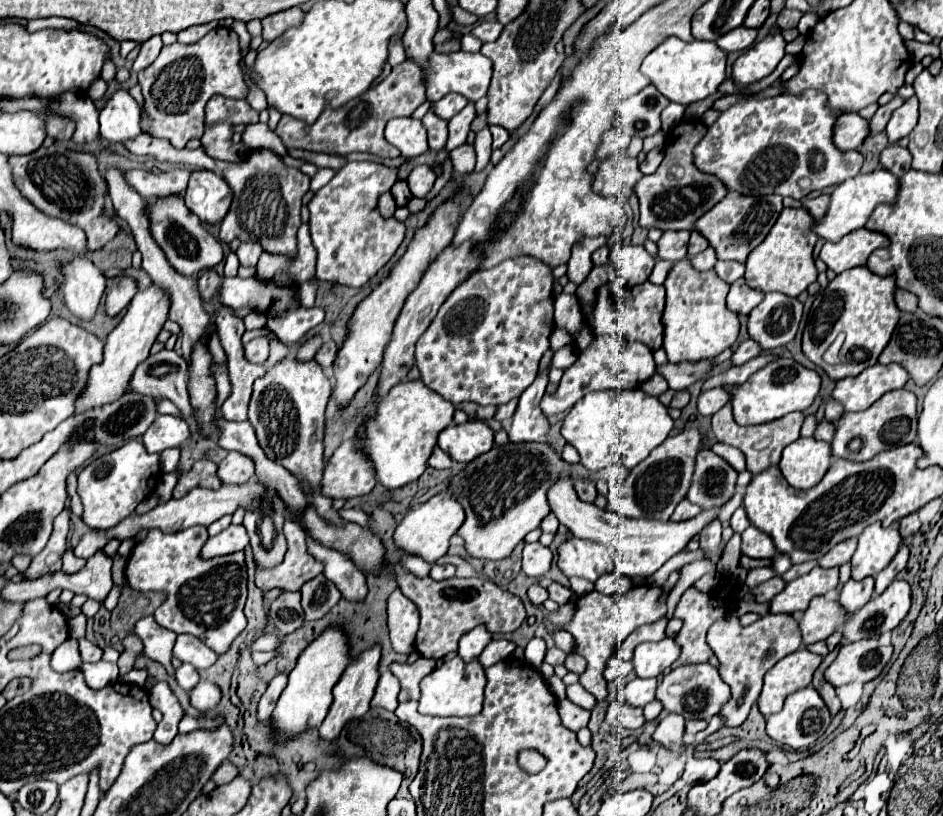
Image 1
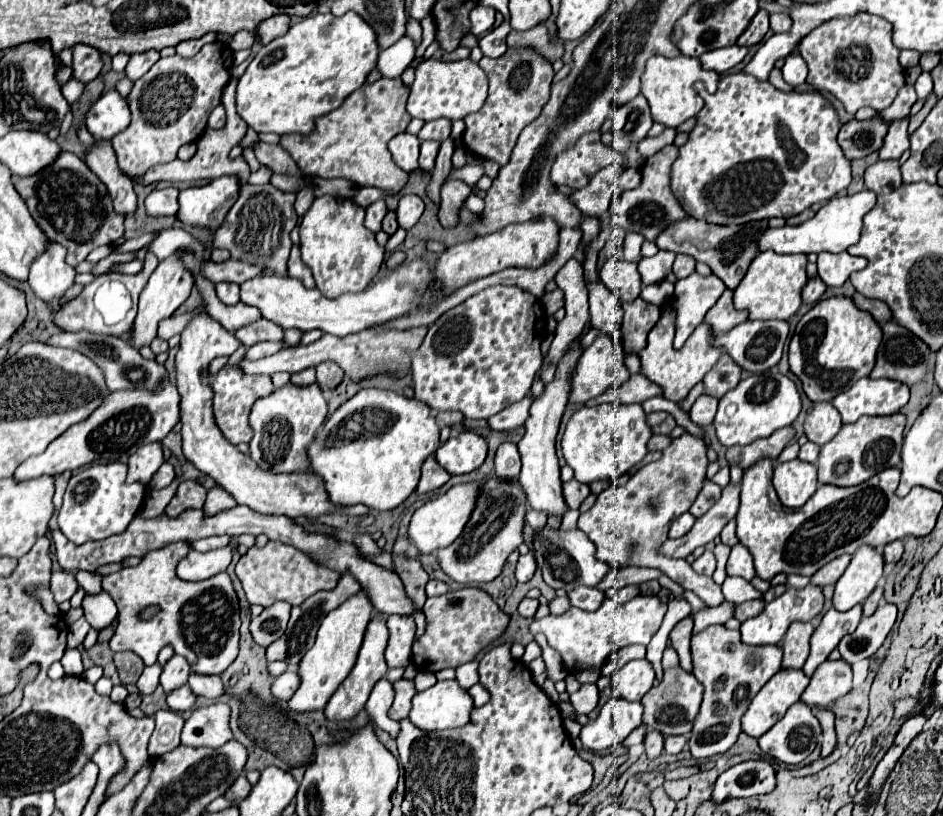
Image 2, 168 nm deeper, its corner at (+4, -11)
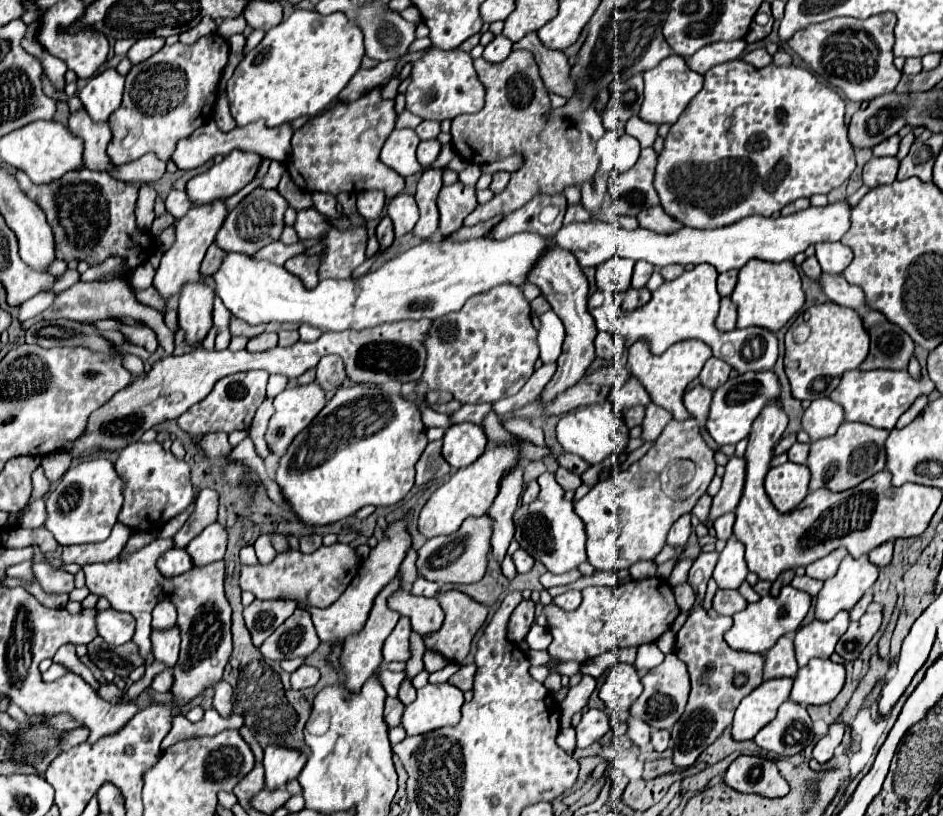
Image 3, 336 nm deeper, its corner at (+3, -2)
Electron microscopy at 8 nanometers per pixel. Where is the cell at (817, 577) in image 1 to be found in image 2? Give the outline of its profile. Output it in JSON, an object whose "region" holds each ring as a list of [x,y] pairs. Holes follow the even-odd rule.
{"region":[[[806,585],[802,591],[788,587],[786,593],[780,595],[778,599],[770,601],[758,617],[752,617],[752,619],[742,623],[742,627],[740,627],[742,641],[748,643],[748,645],[778,645],[782,641],[782,637],[786,635],[790,623],[794,623],[794,621],[810,621],[822,611],[822,607],[824,607],[822,587]]]}

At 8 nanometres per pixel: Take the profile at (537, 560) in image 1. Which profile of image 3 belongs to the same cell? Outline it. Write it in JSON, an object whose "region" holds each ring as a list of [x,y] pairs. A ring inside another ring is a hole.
{"region":[[[519,548],[511,558],[513,558],[513,562],[515,562],[515,566],[517,566],[517,572],[519,572],[519,574],[529,572],[529,570],[533,568],[533,562],[535,562],[535,560],[533,560],[533,556],[529,556],[523,548]]]}

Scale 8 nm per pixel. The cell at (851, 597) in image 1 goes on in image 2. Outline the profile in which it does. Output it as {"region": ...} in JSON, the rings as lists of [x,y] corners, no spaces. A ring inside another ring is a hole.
{"region":[[[854,605],[854,609],[850,611],[838,611],[832,607],[822,617],[810,641],[810,655],[802,667],[808,677],[818,669],[818,665],[822,665],[828,659],[830,651],[840,643],[844,635],[854,633],[860,619],[862,619],[862,605]]]}

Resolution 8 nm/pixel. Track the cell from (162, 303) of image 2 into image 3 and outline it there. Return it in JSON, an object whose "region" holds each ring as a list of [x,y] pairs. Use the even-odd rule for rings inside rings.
{"region":[[[215,200],[211,204],[201,204],[193,206],[181,220],[175,222],[175,242],[173,246],[163,254],[159,270],[155,274],[153,286],[161,292],[161,296],[173,296],[181,290],[183,284],[187,282],[197,282],[199,276],[199,264],[207,252],[207,248],[215,242],[215,236],[219,228],[223,226],[229,210],[225,200]]]}

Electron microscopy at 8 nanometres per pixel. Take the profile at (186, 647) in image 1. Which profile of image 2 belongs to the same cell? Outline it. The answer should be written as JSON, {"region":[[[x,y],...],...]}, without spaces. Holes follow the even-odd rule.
{"region":[[[190,673],[188,685],[196,695],[202,695],[202,697],[208,697],[208,699],[216,699],[224,693],[224,687],[222,687],[222,681],[220,681],[218,675]]]}

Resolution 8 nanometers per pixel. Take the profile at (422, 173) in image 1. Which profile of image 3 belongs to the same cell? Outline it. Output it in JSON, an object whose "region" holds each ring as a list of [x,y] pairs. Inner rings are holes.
{"region":[[[407,192],[397,194],[391,204],[387,206],[387,216],[393,222],[393,230],[395,230],[395,238],[405,236],[407,232],[413,230],[417,218],[419,218],[419,210],[415,204],[415,198]]]}

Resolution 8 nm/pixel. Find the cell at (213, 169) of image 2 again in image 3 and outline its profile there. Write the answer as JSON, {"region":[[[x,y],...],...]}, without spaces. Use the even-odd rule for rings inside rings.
{"region":[[[145,154],[143,158],[123,164],[123,166],[115,166],[111,170],[107,170],[107,174],[115,180],[121,182],[139,182],[139,184],[153,184],[157,182],[163,174],[165,174],[165,162],[159,160],[153,154]]]}

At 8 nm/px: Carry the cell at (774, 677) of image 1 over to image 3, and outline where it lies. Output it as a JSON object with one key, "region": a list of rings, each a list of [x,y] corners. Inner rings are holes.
{"region":[[[791,678],[769,680],[763,682],[749,696],[745,696],[735,710],[735,718],[731,724],[733,740],[753,740],[755,734],[775,718],[777,708],[789,698],[791,684]]]}

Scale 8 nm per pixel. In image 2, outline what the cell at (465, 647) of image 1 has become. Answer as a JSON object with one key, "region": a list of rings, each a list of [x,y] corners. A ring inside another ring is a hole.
{"region":[[[468,661],[456,667],[456,681],[460,683],[460,687],[470,689],[474,683],[478,683],[478,661]]]}

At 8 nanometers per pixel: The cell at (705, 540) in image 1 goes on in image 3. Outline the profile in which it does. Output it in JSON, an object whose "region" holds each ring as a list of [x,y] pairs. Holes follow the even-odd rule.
{"region":[[[701,552],[699,558],[693,562],[693,566],[689,570],[689,576],[693,576],[697,570],[701,570],[703,576],[705,576],[705,582],[707,582],[711,578],[711,572],[713,572],[715,564],[717,564],[717,552]]]}

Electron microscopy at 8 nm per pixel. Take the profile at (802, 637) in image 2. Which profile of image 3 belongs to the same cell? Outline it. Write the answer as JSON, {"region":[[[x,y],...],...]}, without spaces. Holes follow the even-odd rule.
{"region":[[[783,636],[783,640],[777,642],[765,654],[763,680],[793,678],[795,674],[797,674],[797,662],[795,662],[795,652],[793,652],[793,640],[791,640],[791,636]]]}

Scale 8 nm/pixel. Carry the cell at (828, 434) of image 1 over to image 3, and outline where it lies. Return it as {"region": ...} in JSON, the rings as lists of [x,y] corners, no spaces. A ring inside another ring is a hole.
{"region":[[[795,442],[787,452],[789,462],[795,462],[795,464],[805,464],[807,454],[809,454],[809,444],[801,444],[801,442]]]}

